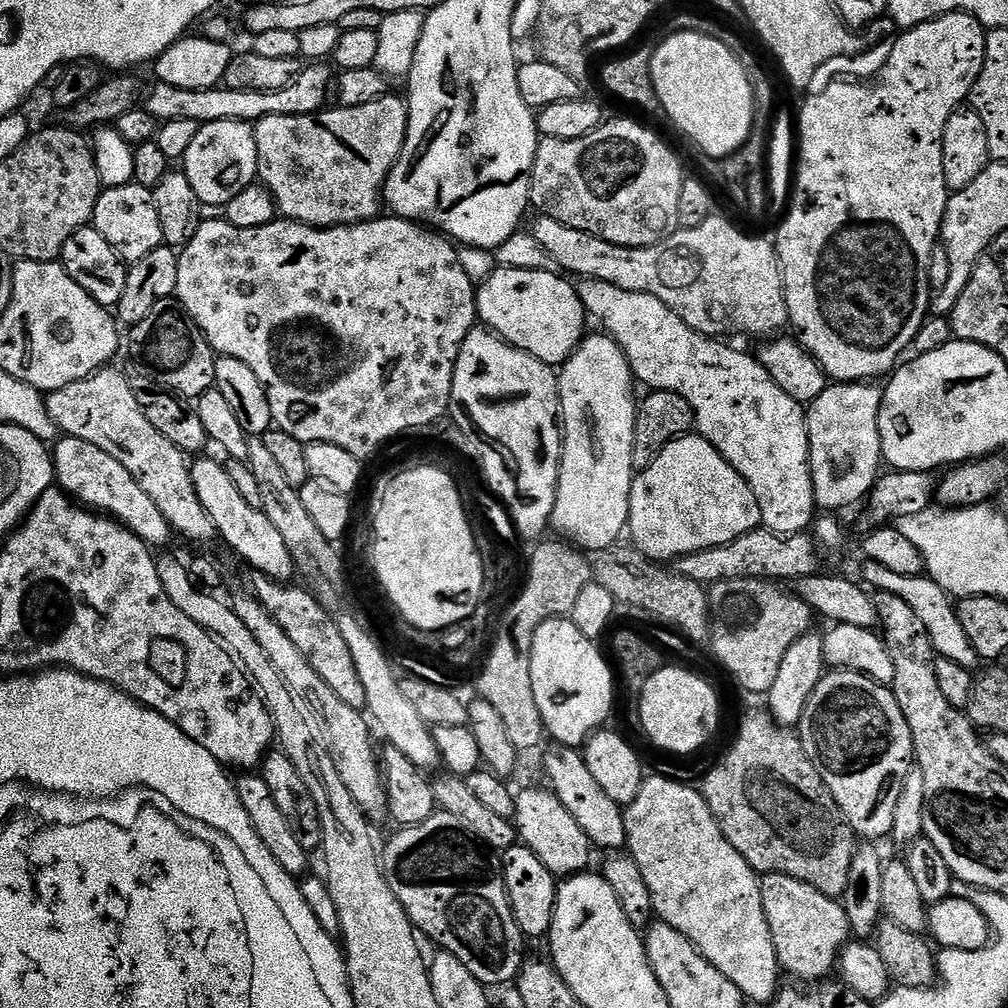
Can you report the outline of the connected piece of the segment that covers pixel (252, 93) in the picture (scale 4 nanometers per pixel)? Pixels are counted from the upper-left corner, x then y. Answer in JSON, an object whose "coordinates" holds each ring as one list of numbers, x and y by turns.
{"coordinates":[[312,62,301,67,298,78,282,90,230,90,223,86,206,90,182,90,178,86,153,83,146,92,146,110,157,122,166,120,189,120,198,126,223,120,237,120,243,124,255,125,267,116,311,116,329,103,334,88,334,72,324,62]]}

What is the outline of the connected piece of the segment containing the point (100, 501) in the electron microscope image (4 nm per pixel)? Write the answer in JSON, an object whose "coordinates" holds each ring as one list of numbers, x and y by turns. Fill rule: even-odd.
{"coordinates":[[61,435,51,449,52,465,56,471,55,483,59,491,71,498,75,503,113,520,120,521,125,528,130,529,142,542,149,546,164,544,173,539,174,533,168,527,166,518,162,518,158,506,150,502,150,497,142,486,118,462,118,458,110,458,106,450,98,450,90,442,82,442,82,438],[56,447,56,448,55,448]]}

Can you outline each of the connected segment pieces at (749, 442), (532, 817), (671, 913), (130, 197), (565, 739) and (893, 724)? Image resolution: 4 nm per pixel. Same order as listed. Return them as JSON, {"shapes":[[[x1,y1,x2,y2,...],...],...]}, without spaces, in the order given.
{"shapes":[[[581,279,577,283,577,292,579,297,582,298,585,312,595,323,597,321,601,324,603,327,601,329,612,340,618,342,619,348,626,354,626,362,630,362,633,377,641,385,644,383,645,389,657,392,673,392,682,398,686,398,686,402,690,402,690,406,696,415,695,431,703,436,705,440,709,440,714,446,714,450,718,450,718,454,722,454,722,458,726,458,726,462,730,462,730,466,734,466,734,470,738,470,738,474,742,474,742,478,750,486,750,490,754,490,754,498,758,502,758,510,760,511,761,525,769,528,771,532,777,532,783,536,789,536,795,532,808,532,813,527,814,513,817,511,817,506,814,490,812,489,812,467,808,465,808,418,805,405,799,404,794,398,790,398,790,394,786,394,786,390,782,390,782,386,778,386,778,382,774,382,774,378,770,378,770,374,760,365,759,359,755,355,747,356,746,353,731,348,728,345,731,343,721,342,719,339,704,336,700,332,694,331,690,326,686,326,686,322,682,322,682,318,678,318,678,314,674,314,674,310,670,310,670,306,666,306,666,302,662,302,650,294,634,294,633,292,626,292,612,283,586,279]],[[547,787,528,788,516,796,516,814,514,817,516,835,519,843,538,854,542,866,558,878,578,876,589,871,594,845,586,838,582,826,574,822,570,810,558,802,558,798]],[[649,775,640,788,638,798,624,808,624,821,628,835,626,852,638,870,642,870,646,890,650,890,653,913,663,923,674,926,674,930,685,936,723,976,730,978,745,1001,771,1005,782,984,782,969,774,954,774,938,770,938,770,926,762,906,761,877,748,865,746,858,730,846,704,800,703,791,696,789,695,792,664,776]],[[135,182,101,191,94,206,91,227,96,228,98,234,110,242,110,246,114,246,120,259,129,266,146,258,146,254,158,250,164,244,162,222,158,222,158,210,154,210,152,189,143,188]],[[557,618,555,620,547,620,546,622,542,622,542,626,538,626,538,630,536,631,536,633,534,634,534,638,532,639,532,650,530,652,530,682,534,686,534,702,538,702,538,714,542,714,542,722,544,723,545,733,547,733,547,735,551,737,551,739,555,741,555,743,565,744,565,746,568,748,579,749,581,746,587,744,588,739,592,737,593,732,599,732,601,731,601,729,605,727,605,725,607,725,604,723,607,722,608,715,610,715,612,712,612,672,613,672,613,669,610,667,610,664,609,664,610,669,608,669,608,664,606,661,604,661,603,654,600,653,599,650,596,649,596,647,597,645,594,643,593,640,591,640,590,638,586,638,586,634,582,634,582,630,578,630,578,626,574,626,574,622,571,620,571,618]],[[828,670,814,686,799,716,798,735,804,752,808,760,814,762,849,828,868,842,880,842,883,836,891,837,894,809,898,807,898,798,902,794,902,782,909,768,913,767,916,755,910,726,891,687,859,670]]]}

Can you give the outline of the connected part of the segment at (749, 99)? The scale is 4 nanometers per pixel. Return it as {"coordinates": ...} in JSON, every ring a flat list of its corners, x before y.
{"coordinates":[[673,31,652,53,654,90,665,112,708,156,735,155,748,141,754,118,752,83,742,62,717,37]]}

